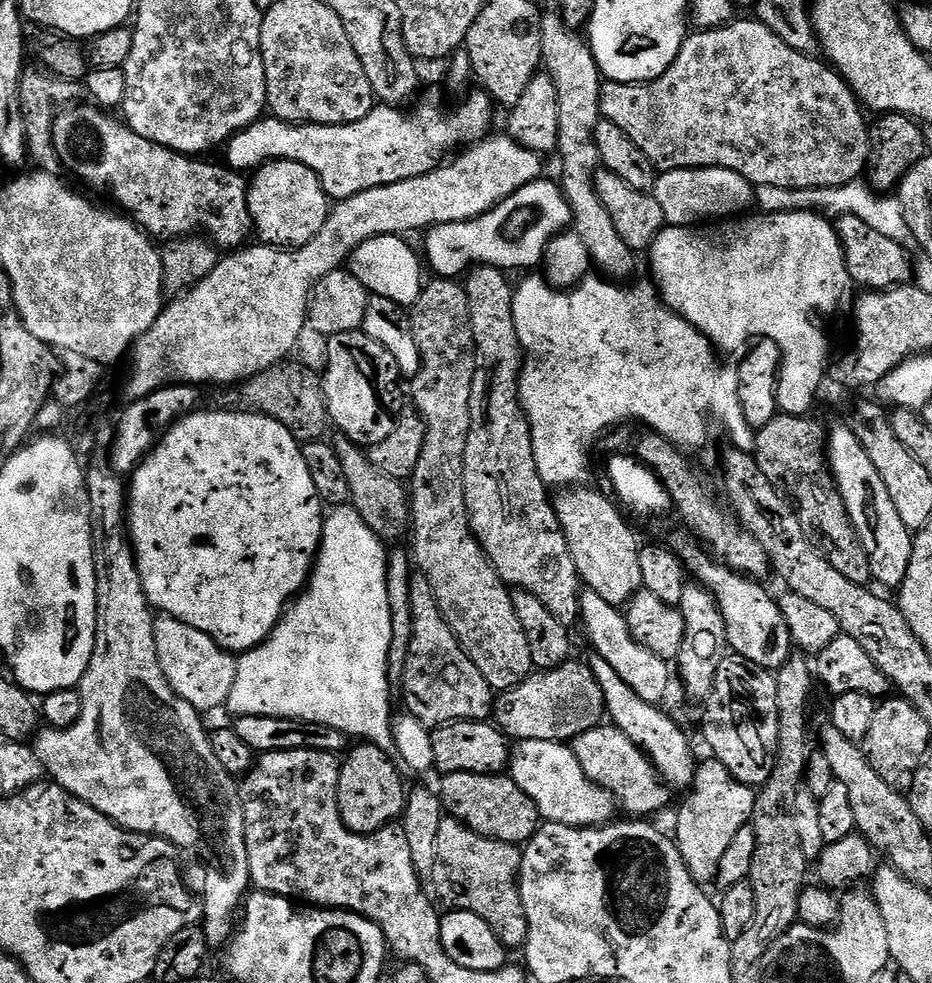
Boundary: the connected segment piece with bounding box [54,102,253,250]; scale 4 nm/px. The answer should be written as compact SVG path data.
M88 102L65 107L63 111L56 113L54 150L58 150L58 158L65 173L73 172L78 179L85 180L96 188L109 188L109 194L116 199L115 207L131 217L149 237L164 236L165 241L170 241L199 232L209 232L204 234L210 237L211 243L217 249L239 250L245 247L247 240L244 239L248 232L250 236L253 226L252 215L248 209L249 181L241 173L224 166L219 168L216 164L203 164L200 161L203 159L189 158L182 152L164 148L160 144L151 144L149 140L132 131L127 124L117 117L116 121L112 116L115 115Z

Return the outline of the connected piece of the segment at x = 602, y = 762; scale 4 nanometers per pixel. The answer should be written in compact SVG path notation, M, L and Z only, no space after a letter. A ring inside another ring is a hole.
M611 726L591 728L586 734L577 736L571 741L572 752L581 763L586 778L612 796L615 803L625 808L632 818L652 818L655 812L660 812L668 804L670 789L660 778L652 761L640 749L630 742L624 734Z

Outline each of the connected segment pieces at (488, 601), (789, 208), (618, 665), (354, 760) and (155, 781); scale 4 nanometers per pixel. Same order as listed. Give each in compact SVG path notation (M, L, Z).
M432 278L420 290L420 297L410 308L412 336L420 351L420 372L411 377L412 400L415 411L426 426L426 446L422 446L422 458L410 481L410 540L413 540L411 555L419 575L430 582L434 598L442 610L442 618L454 630L458 642L466 650L470 662L482 670L482 678L490 682L497 693L518 686L534 669L530 658L530 642L526 642L526 630L514 614L514 602L509 585L501 580L492 563L484 554L484 548L472 535L472 518L466 506L464 489L464 455L466 442L472 429L472 379L478 368L478 353L472 331L468 325L468 307L463 287L456 280Z
M852 180L836 187L816 187L798 190L790 187L758 186L754 192L754 200L759 211L765 215L770 213L784 212L815 212L832 220L840 219L841 216L852 216L864 222L870 230L885 235L891 241L905 245L911 241L911 236L905 226L905 218L901 214L895 197L882 198L876 196L873 189L863 180Z
M584 590L580 593L580 620L588 631L588 640L593 644L595 655L601 656L610 662L618 678L638 694L646 702L654 705L661 703L660 699L668 692L668 668L669 661L658 658L634 642L634 638L628 629L628 623L624 621L624 612L610 602L605 602L599 594Z
M360 742L343 757L340 765L340 777L338 778L338 810L345 826L359 836L369 836L378 830L395 825L404 815L406 803L406 787L400 777L397 761L388 757L389 753L377 744Z
M111 467L87 469L88 493L90 494L90 526L92 527L92 553L94 554L94 574L96 575L96 641L90 658L88 675L82 681L82 714L78 714L78 722L74 722L68 728L45 727L37 731L34 737L36 757L42 762L45 773L61 788L65 788L71 796L76 796L82 802L89 804L94 810L98 810L107 820L113 820L129 832L141 832L143 836L159 836L161 840L168 840L177 848L193 852L201 856L208 864L213 864L224 875L224 888L208 888L202 895L202 927L209 945L221 946L229 943L234 932L234 921L241 911L242 905L250 891L252 879L250 878L250 862L246 854L246 830L244 829L244 815L240 805L240 790L237 781L222 770L218 758L214 758L212 741L209 729L204 729L201 713L197 712L190 702L186 702L166 682L166 674L162 674L162 666L158 662L158 654L154 646L154 619L153 609L148 603L142 578L136 569L136 554L132 550L129 533L126 531L126 484L121 477L112 471Z

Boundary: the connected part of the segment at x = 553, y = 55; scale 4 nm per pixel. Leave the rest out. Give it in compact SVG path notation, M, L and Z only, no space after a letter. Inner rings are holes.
M559 14L541 15L540 59L542 68L553 80L558 98L558 136L555 155L560 156L560 192L566 198L572 215L571 231L586 242L597 273L613 282L628 282L636 272L637 253L622 242L614 221L602 206L596 189L596 174L601 171L596 145L596 127L600 121L600 86L602 73L585 37L566 26Z

